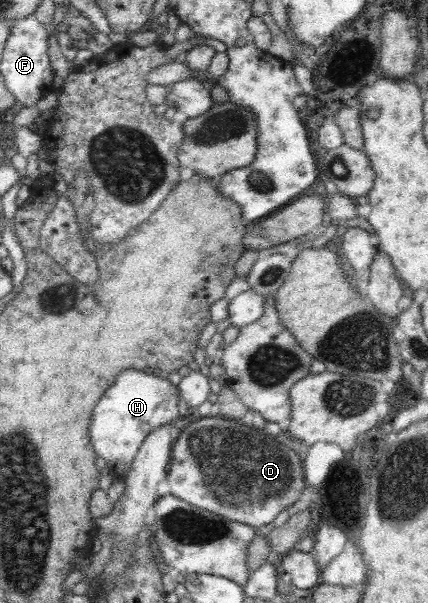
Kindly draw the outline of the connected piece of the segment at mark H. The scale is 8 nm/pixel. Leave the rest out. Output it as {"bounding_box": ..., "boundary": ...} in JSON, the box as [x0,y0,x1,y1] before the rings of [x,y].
{"bounding_box":[89,369,179,479],"boundary":[[[125,369],[115,378],[115,383],[97,403],[91,425],[89,438],[97,457],[107,462],[106,468],[113,478],[124,479],[139,448],[149,433],[165,424],[175,424],[179,418],[178,386],[174,386],[163,375],[155,376],[149,370]]]}

